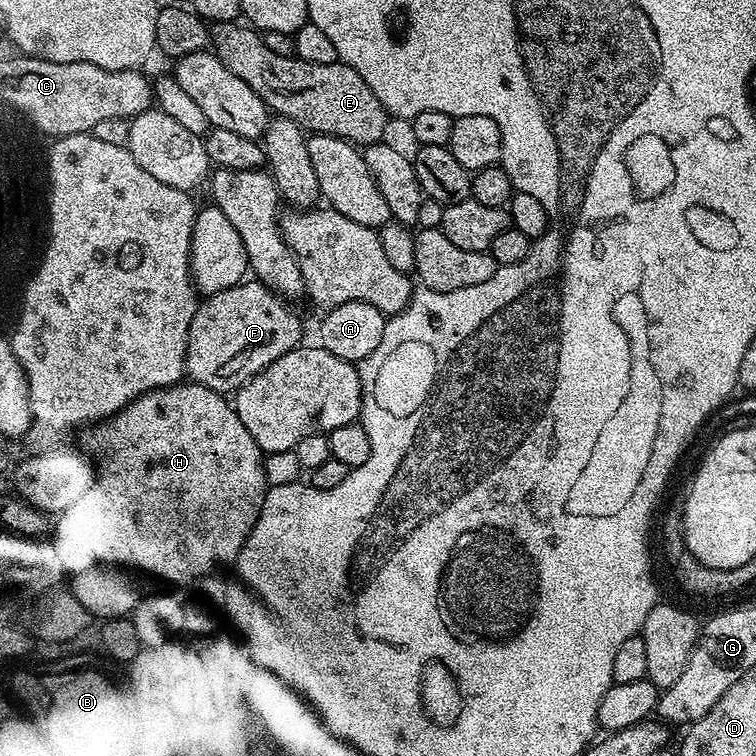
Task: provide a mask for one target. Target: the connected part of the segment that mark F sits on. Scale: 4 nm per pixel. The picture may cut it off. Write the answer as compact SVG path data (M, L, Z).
M255 278L211 293L199 305L188 335L186 376L189 381L206 386L215 392L235 393L237 388L270 362L278 362L282 354L294 350L301 343L304 328L293 305L274 290Z

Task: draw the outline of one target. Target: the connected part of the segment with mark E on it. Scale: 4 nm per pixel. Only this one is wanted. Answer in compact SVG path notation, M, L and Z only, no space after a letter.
M244 22L212 24L210 44L226 70L238 74L277 117L293 120L308 134L335 136L357 146L383 141L389 113L374 90L366 86L366 78L348 64L319 64L300 60L295 55L274 54L266 46L263 35Z

